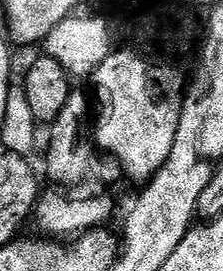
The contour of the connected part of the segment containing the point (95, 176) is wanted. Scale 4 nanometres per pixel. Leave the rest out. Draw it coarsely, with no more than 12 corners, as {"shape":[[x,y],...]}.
{"shape":[[72,88],[49,125],[56,186],[111,185],[124,176],[93,147],[92,98]]}

